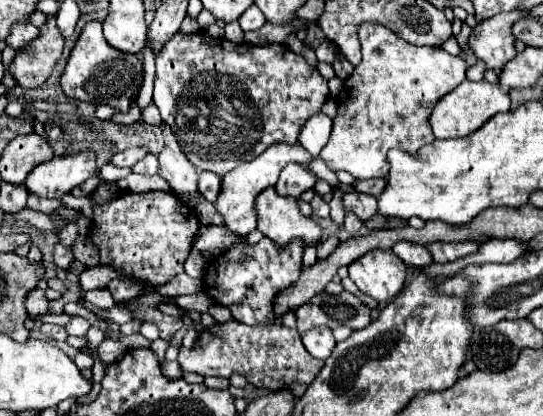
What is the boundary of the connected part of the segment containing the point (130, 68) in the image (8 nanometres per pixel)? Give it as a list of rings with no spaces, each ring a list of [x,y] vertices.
[[[88,22],[70,52],[68,64],[60,78],[60,86],[72,100],[110,104],[120,112],[128,112],[132,94],[142,86],[142,62],[134,54],[122,54],[106,46],[106,40],[102,38],[102,24]]]

